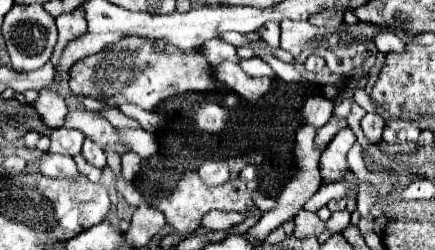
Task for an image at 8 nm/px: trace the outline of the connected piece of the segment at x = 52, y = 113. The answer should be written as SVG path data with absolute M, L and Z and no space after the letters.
M39 92L39 100L35 102L35 110L39 112L41 120L49 128L61 128L65 114L67 114L67 104L57 92Z

